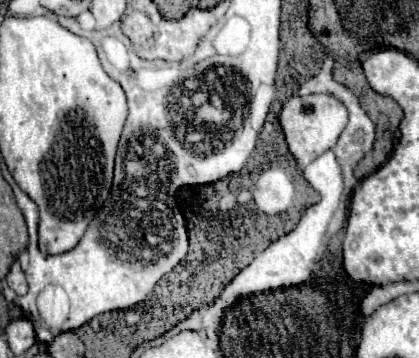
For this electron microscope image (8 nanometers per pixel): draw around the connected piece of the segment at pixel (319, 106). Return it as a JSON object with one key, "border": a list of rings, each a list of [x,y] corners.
{"border":[[[310,94],[310,96],[292,96],[280,112],[280,124],[288,142],[288,148],[292,156],[296,158],[298,166],[304,168],[318,156],[322,156],[326,150],[336,146],[336,140],[344,126],[348,124],[348,110],[336,96],[328,94]]]}

